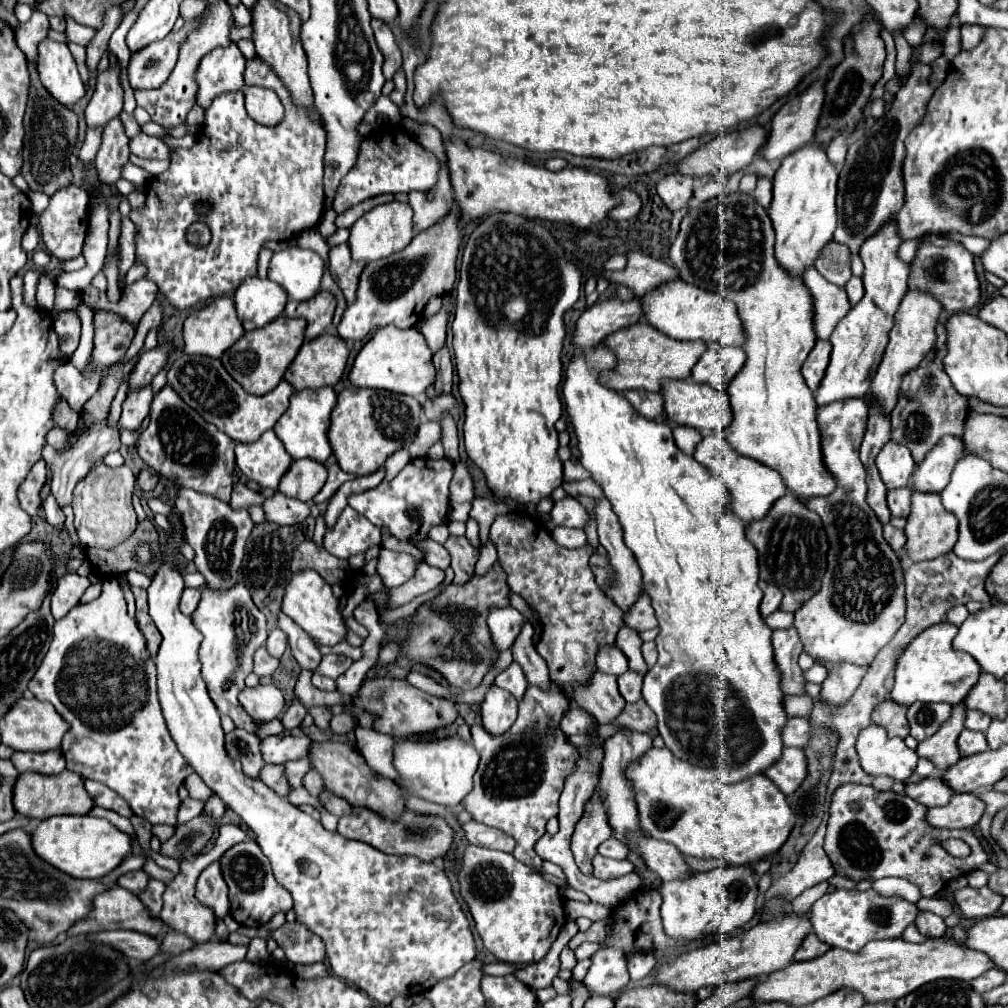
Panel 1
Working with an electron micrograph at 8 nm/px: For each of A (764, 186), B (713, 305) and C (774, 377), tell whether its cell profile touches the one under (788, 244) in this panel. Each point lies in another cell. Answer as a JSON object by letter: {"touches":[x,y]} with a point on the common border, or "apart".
{"A":{"touches":[771,194]},"B":"apart","C":{"touches":[774,247]}}

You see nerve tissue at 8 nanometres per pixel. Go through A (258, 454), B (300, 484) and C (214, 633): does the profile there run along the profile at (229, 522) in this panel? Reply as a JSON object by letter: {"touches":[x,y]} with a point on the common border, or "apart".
{"A":"apart","B":"apart","C":{"touches":[220,589]}}

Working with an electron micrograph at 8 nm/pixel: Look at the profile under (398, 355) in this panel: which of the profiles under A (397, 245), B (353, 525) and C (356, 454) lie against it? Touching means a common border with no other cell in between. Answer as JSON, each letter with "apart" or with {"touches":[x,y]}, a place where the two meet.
{"A":"apart","B":"apart","C":{"touches":[387,390]}}

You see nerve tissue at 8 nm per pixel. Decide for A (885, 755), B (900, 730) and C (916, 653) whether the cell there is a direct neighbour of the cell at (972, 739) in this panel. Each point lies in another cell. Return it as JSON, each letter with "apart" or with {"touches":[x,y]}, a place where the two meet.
{"A":"apart","B":"apart","C":"apart"}

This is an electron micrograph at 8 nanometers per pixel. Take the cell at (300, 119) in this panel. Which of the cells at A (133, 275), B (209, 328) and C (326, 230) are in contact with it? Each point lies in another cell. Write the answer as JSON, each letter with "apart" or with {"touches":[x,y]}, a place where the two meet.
{"A":{"touches":[143,264]},"B":{"touches":[209,301]},"C":{"touches":[320,218]}}

